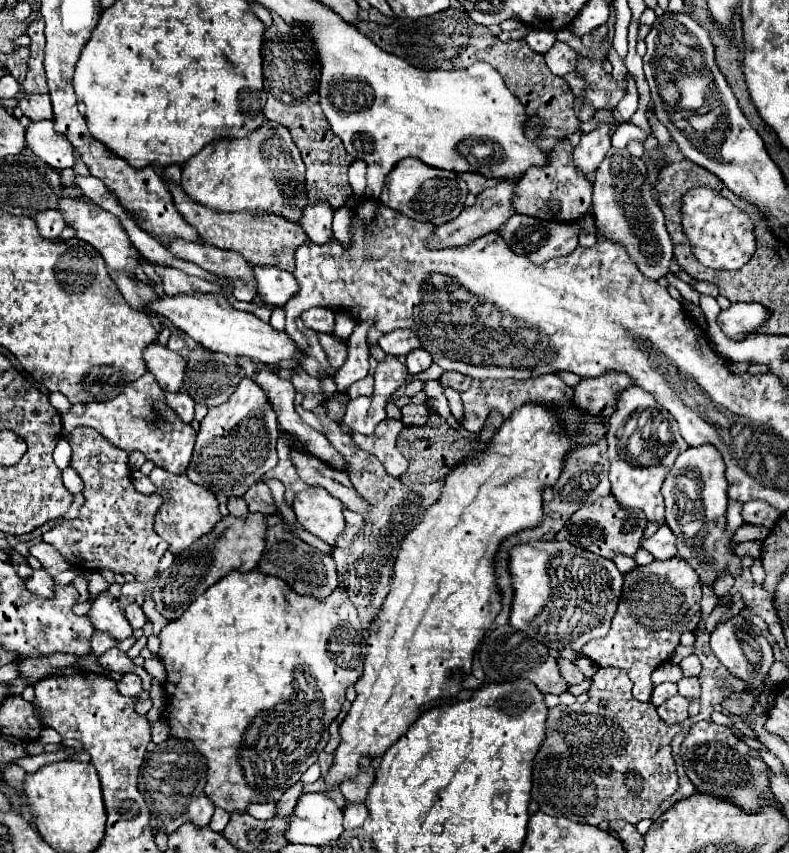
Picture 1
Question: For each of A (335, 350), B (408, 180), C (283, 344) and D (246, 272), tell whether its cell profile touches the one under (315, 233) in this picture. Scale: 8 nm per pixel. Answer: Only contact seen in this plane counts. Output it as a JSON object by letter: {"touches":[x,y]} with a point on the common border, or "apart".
{"A":"apart","B":"apart","C":"apart","D":"apart"}

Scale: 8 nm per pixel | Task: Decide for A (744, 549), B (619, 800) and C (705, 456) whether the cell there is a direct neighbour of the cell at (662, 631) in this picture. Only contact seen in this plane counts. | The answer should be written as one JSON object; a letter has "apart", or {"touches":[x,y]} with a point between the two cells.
{"A":"apart","B":{"touches":[629,679]},"C":{"touches":[691,567]}}

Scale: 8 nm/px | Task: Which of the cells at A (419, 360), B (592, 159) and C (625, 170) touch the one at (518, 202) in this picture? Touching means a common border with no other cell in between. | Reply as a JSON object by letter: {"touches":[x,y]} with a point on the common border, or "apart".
{"A":"apart","B":{"touches":[575,166]},"C":{"touches":[591,194]}}

